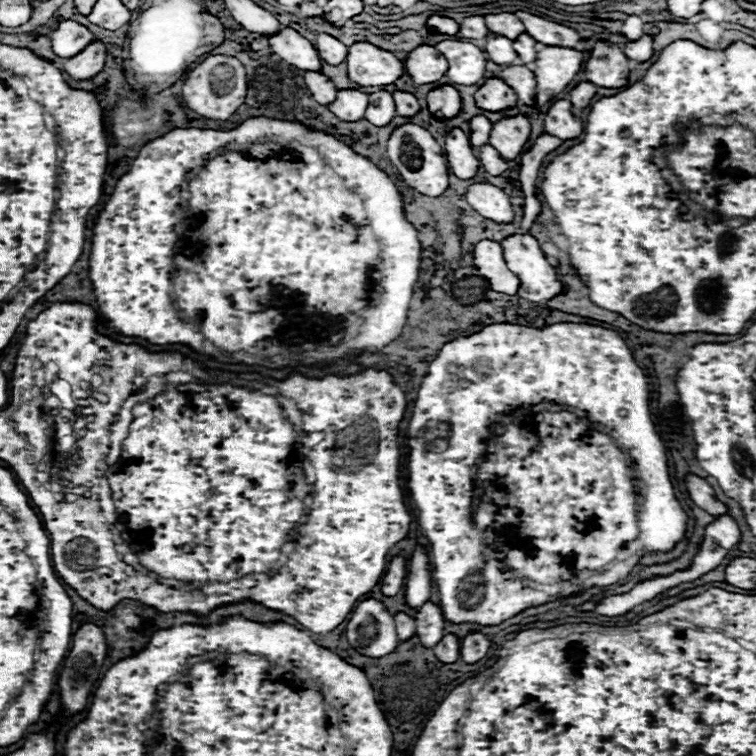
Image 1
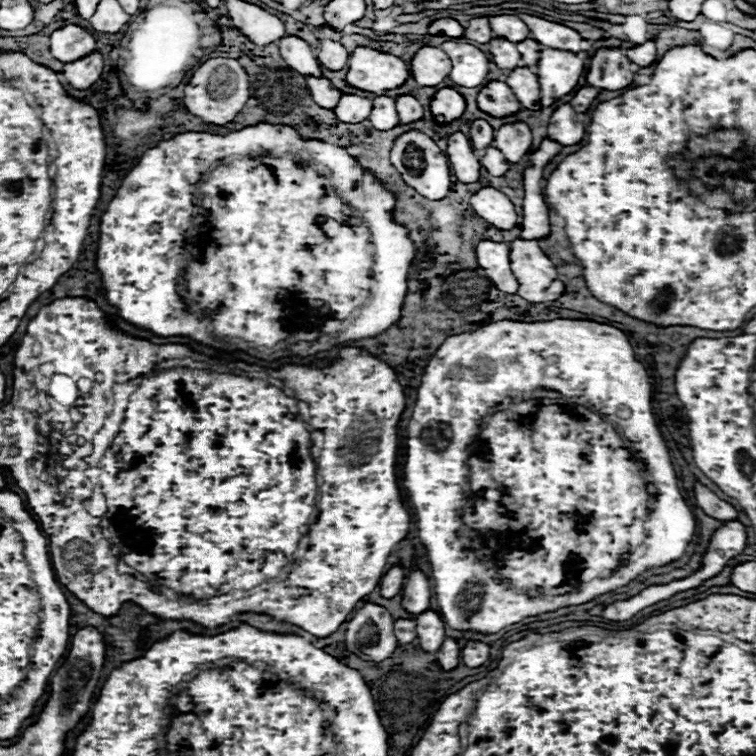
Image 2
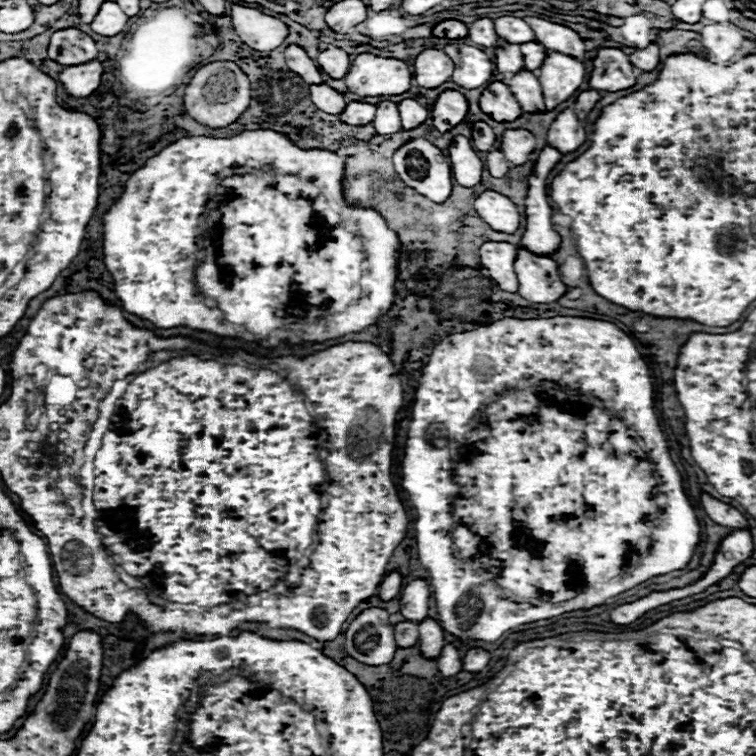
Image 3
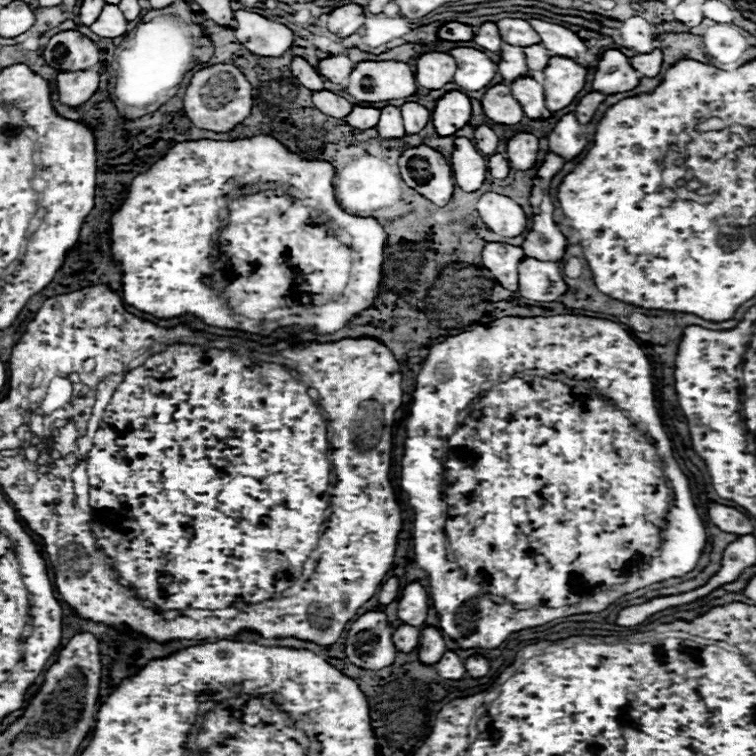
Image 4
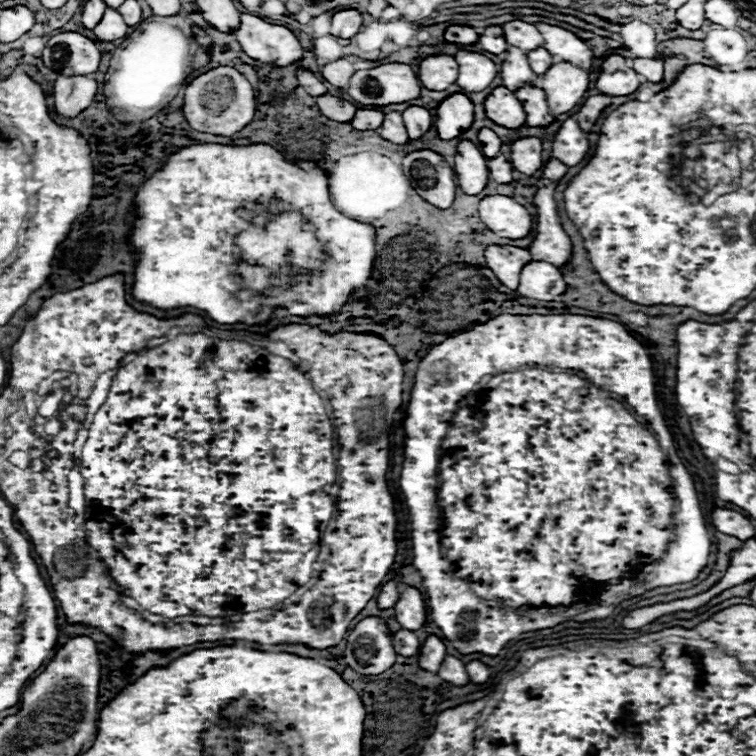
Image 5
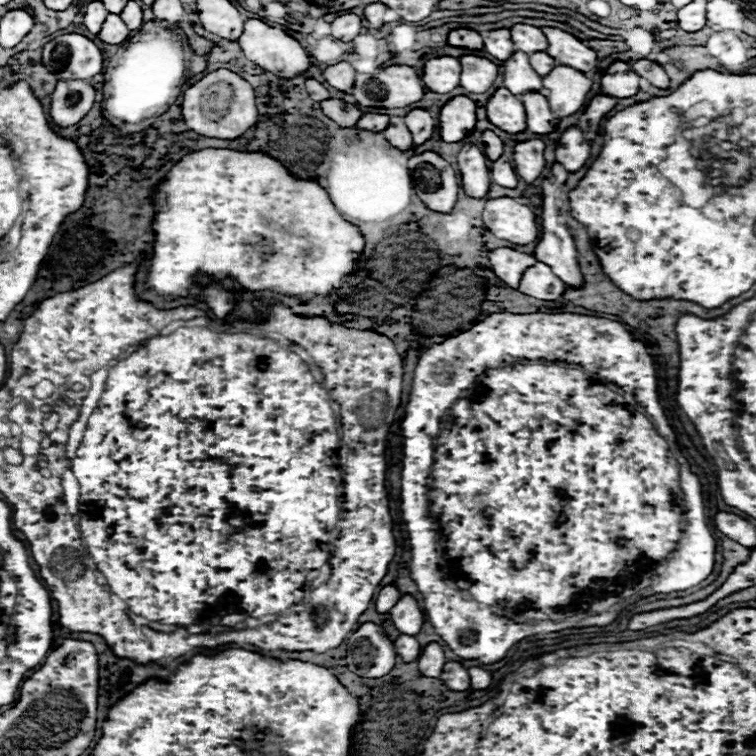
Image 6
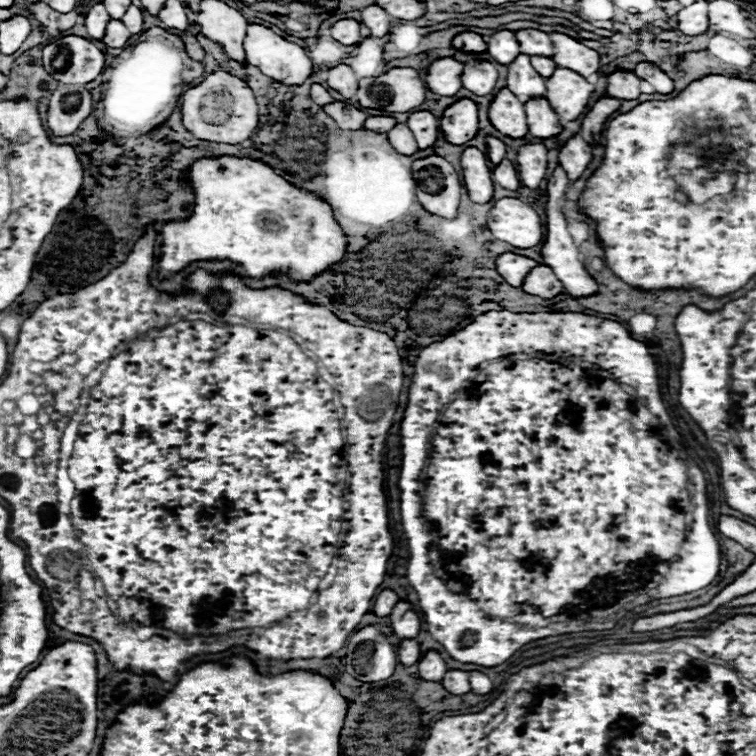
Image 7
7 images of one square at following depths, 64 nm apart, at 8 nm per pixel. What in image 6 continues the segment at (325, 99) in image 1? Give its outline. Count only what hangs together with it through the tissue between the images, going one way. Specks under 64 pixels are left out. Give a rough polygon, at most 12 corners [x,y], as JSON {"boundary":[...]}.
{"boundary":[[330,98],[322,112],[342,128],[354,128],[362,112],[354,104]]}

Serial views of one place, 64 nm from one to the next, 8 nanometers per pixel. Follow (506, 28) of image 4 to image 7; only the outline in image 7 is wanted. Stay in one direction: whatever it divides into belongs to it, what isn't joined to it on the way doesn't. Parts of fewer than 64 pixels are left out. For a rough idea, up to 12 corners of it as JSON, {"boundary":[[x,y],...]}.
{"boundary":[[540,30],[516,32],[522,54],[554,56],[554,44]]}

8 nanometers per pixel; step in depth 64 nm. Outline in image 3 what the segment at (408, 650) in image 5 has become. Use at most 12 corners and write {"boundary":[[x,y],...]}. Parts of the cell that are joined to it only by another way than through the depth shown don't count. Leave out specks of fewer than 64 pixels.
{"boundary":[[410,622],[394,626],[398,648],[418,642],[418,626]]}

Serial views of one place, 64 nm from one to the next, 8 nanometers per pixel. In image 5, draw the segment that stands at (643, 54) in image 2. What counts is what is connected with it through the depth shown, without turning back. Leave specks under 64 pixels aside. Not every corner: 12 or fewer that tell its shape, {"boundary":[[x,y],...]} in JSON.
{"boundary":[[636,58],[632,68],[648,82],[664,80],[662,58]]}

